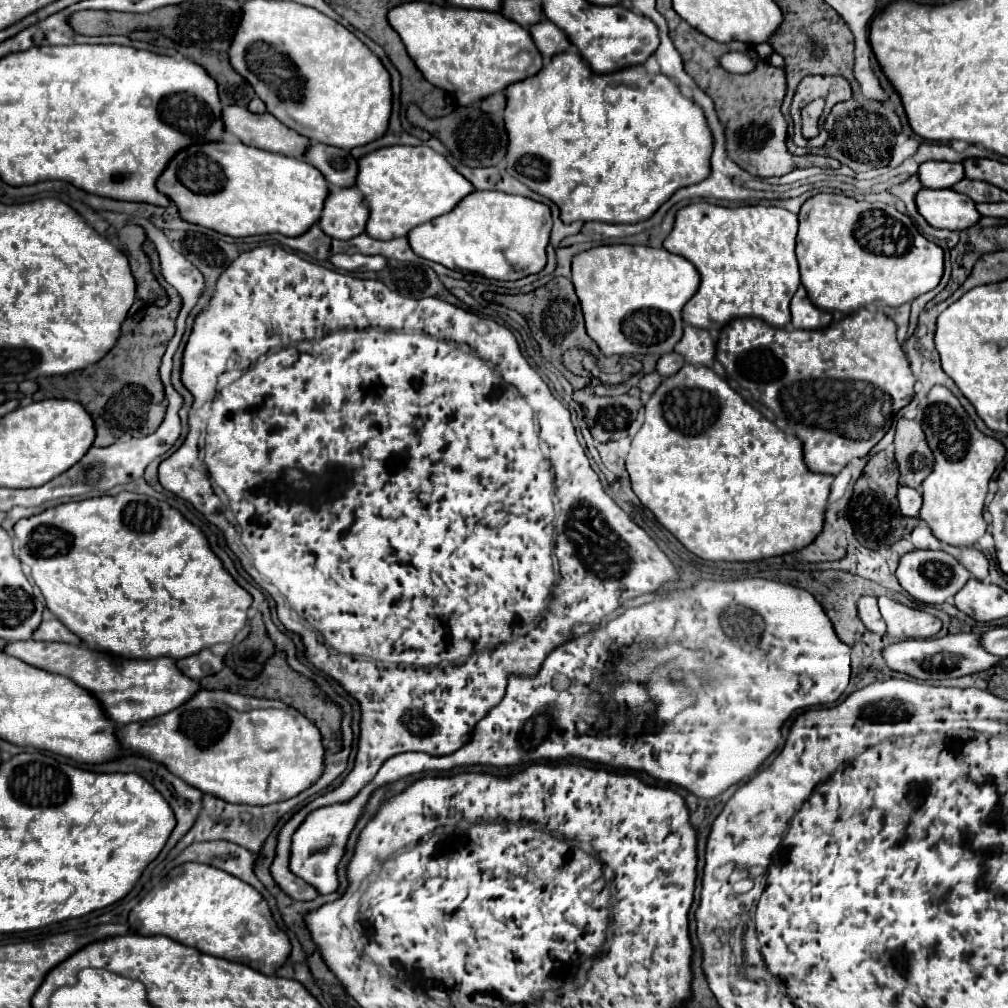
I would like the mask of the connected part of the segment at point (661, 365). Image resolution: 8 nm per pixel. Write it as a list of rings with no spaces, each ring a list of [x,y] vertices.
[[[671,351],[667,355],[661,355],[659,361],[657,361],[657,371],[663,375],[663,377],[669,377],[669,375],[675,375],[679,371],[679,367],[685,365],[685,359],[683,355]]]

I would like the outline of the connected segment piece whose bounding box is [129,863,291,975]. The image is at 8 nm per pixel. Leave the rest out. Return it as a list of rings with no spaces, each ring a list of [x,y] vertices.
[[[185,863],[183,871],[175,875],[165,887],[159,882],[131,909],[129,927],[133,933],[139,935],[165,935],[187,947],[195,947],[197,951],[245,963],[265,975],[275,975],[275,969],[281,967],[291,953],[291,943],[273,921],[269,905],[261,897],[261,893],[245,881],[205,863]]]

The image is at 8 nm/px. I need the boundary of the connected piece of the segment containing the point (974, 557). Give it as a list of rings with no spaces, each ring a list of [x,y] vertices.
[[[947,545],[947,553],[951,553],[975,579],[981,579],[981,581],[985,581],[987,579],[987,567],[989,567],[989,563],[987,563],[987,559],[985,559],[985,555],[981,553],[981,551],[977,551],[977,549],[969,549],[969,547],[951,547],[951,545]]]

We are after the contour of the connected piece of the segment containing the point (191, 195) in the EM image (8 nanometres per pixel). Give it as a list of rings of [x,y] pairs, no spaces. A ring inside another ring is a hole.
[[[219,141],[191,145],[175,153],[171,163],[167,163],[165,171],[157,179],[157,189],[175,203],[181,219],[187,223],[195,223],[231,237],[265,233],[283,233],[289,237],[297,237],[305,233],[313,223],[317,223],[329,185],[323,175],[303,159],[247,147],[245,143],[237,141]]]

